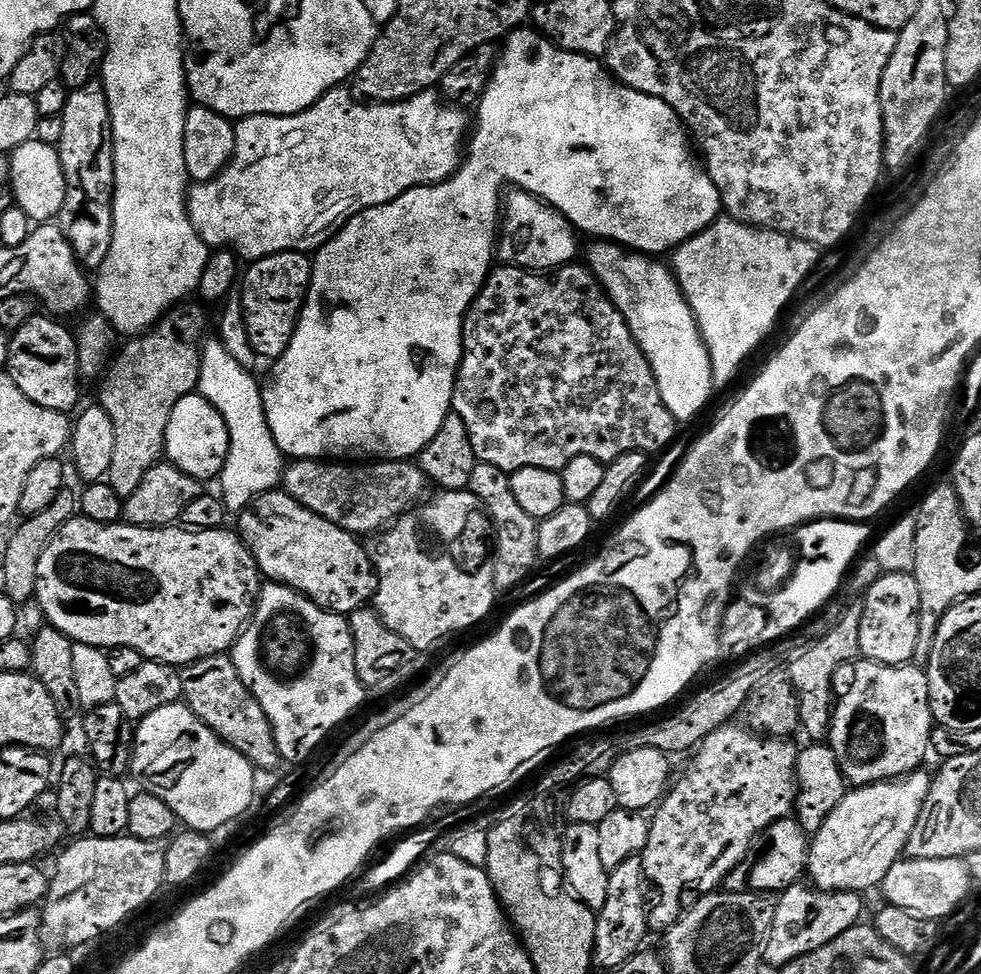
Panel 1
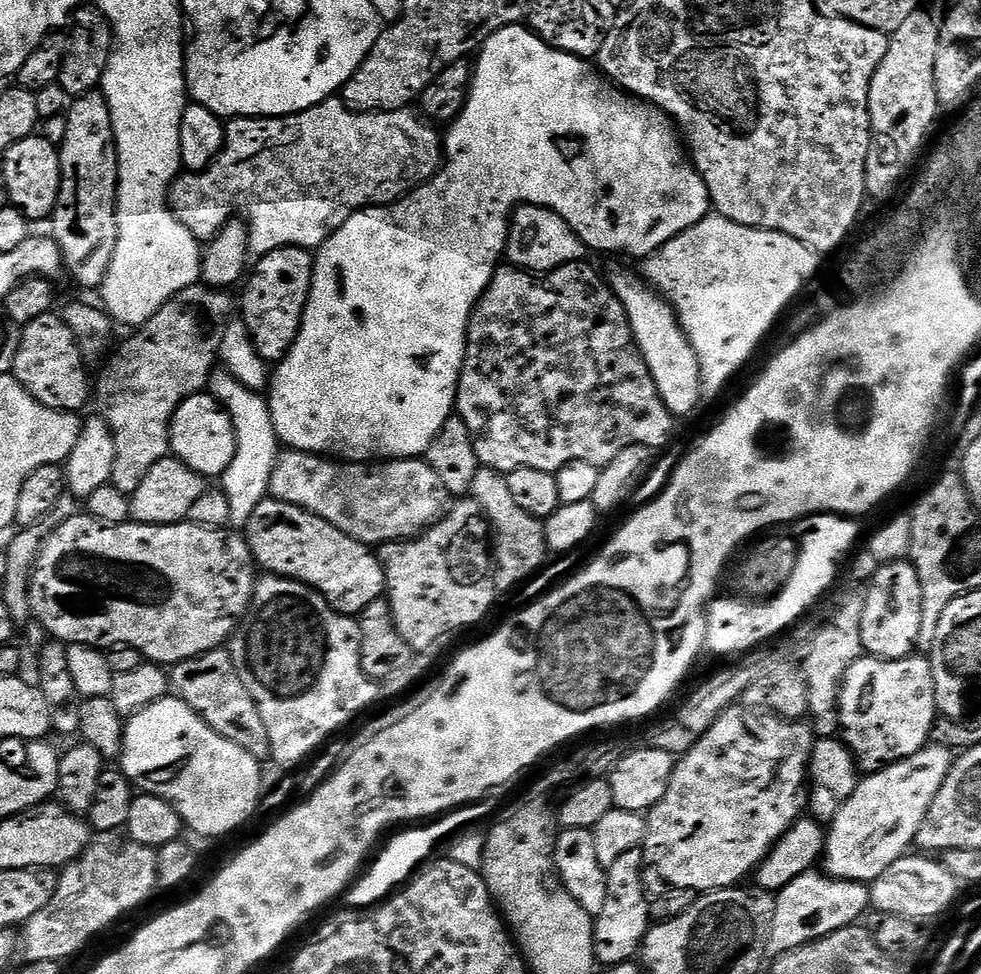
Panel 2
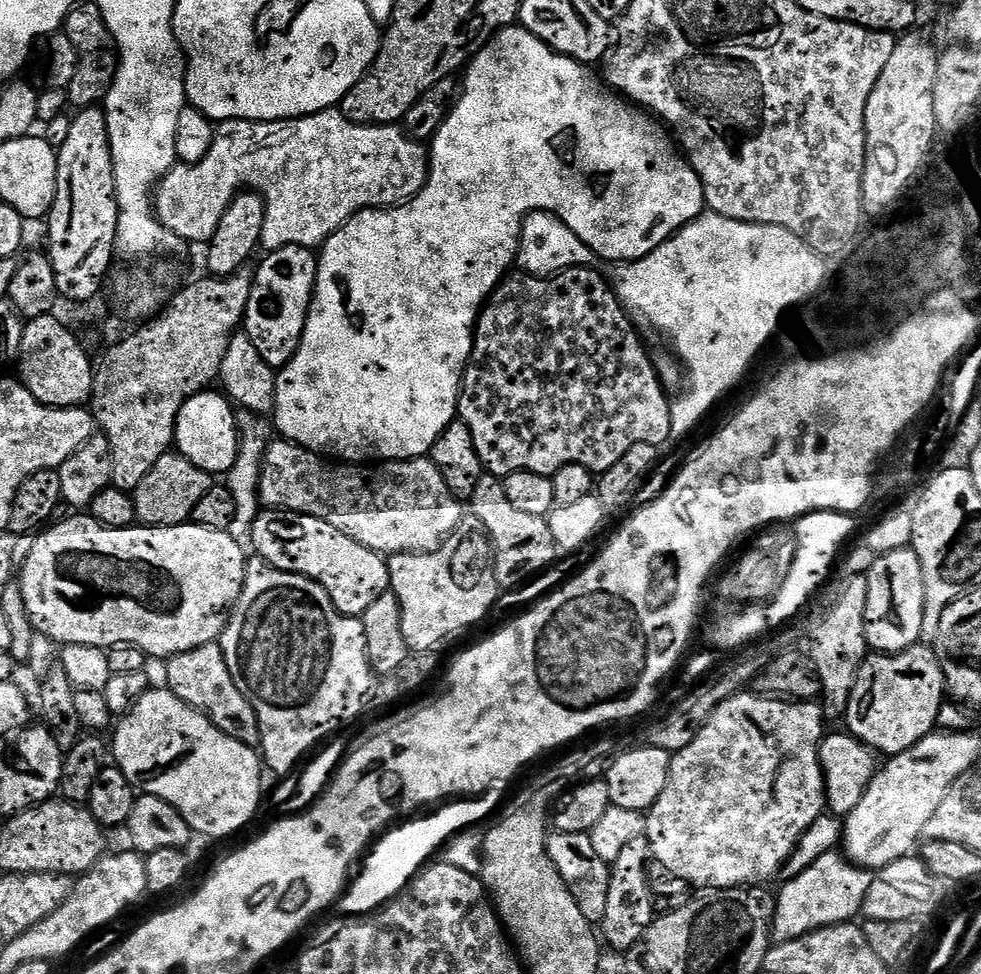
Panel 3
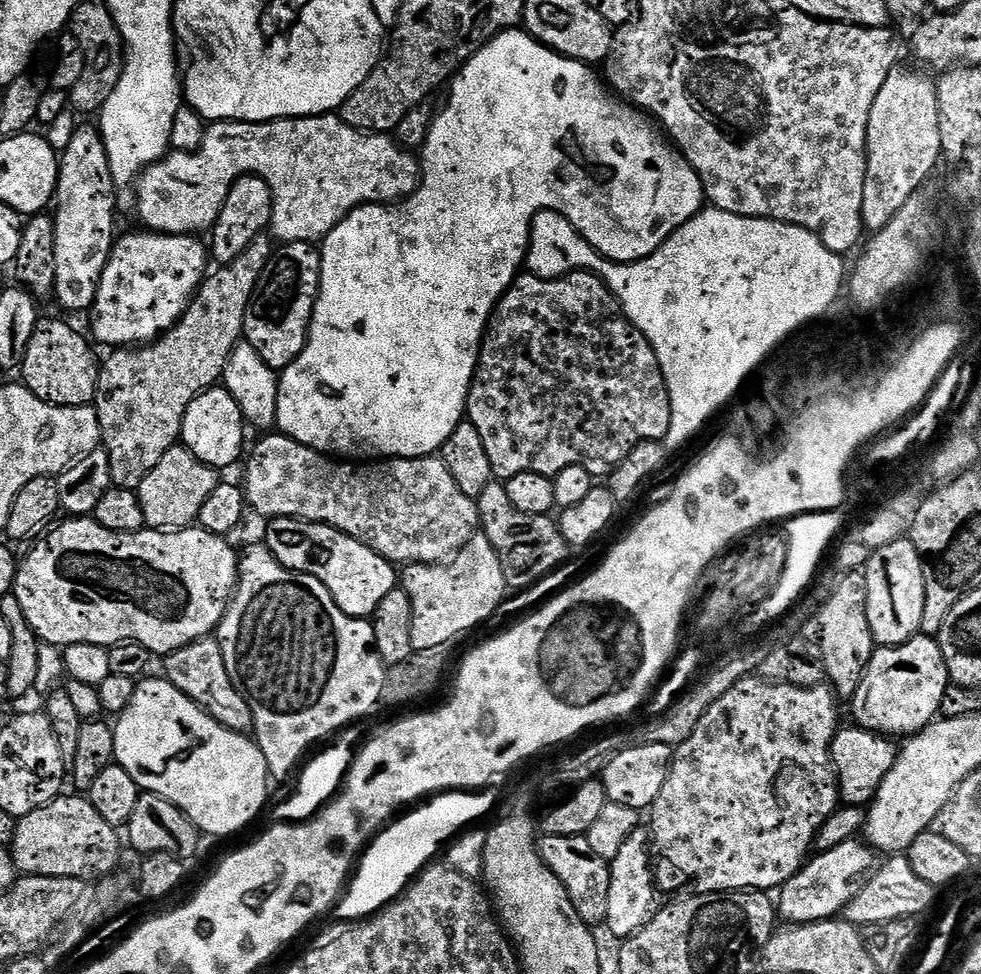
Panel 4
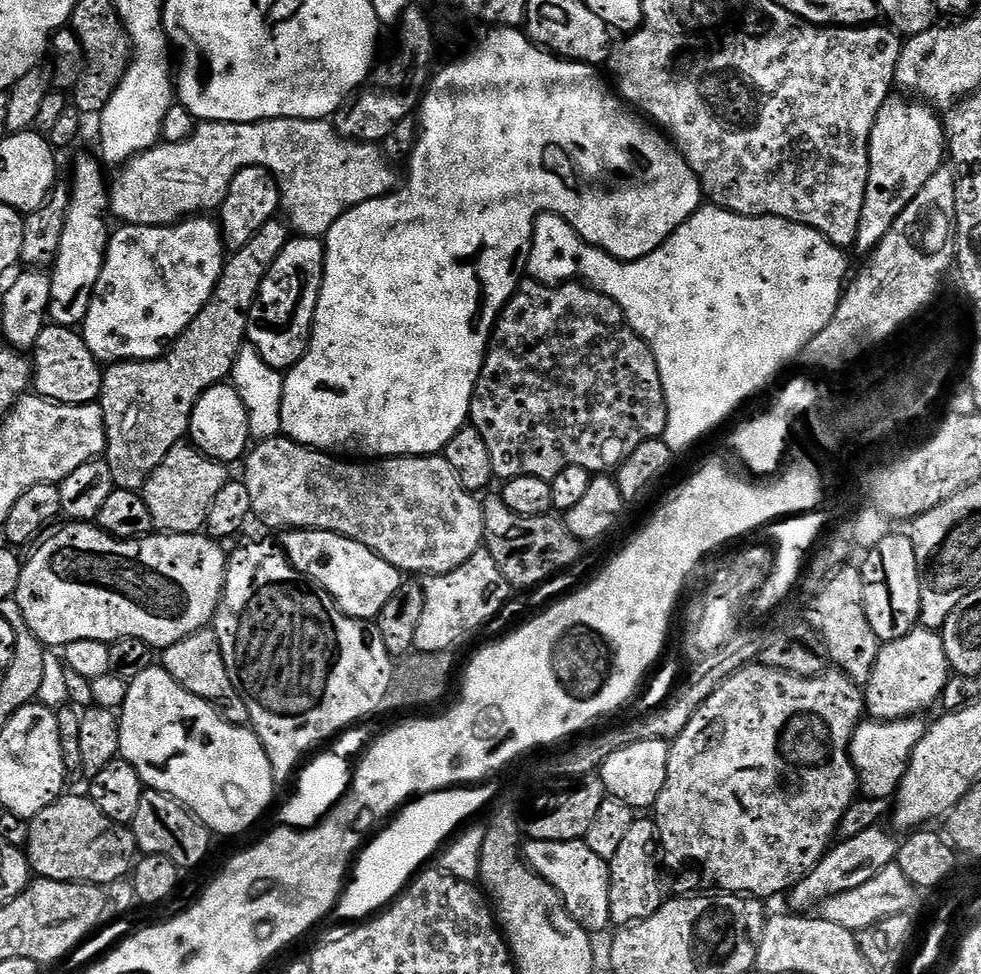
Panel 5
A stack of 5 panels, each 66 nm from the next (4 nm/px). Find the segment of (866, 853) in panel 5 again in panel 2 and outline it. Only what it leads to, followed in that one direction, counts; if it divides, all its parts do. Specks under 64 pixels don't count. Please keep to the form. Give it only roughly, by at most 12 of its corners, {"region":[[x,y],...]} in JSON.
{"region":[[820,870],[776,893],[767,955],[853,927],[870,888]]}

